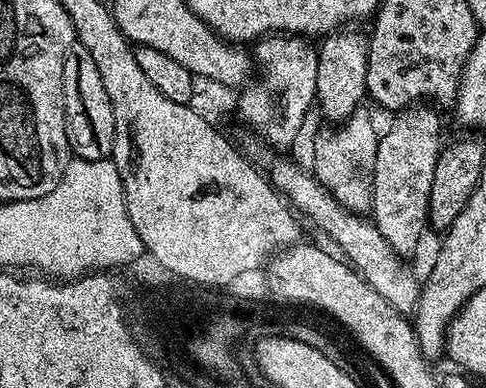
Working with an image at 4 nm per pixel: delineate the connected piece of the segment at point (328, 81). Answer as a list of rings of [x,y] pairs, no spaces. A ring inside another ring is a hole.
[[[346,26],[336,32],[321,37],[316,66],[316,108],[327,121],[346,120],[367,99],[366,79],[368,78],[368,54],[370,42],[365,31],[357,32],[357,27]]]

